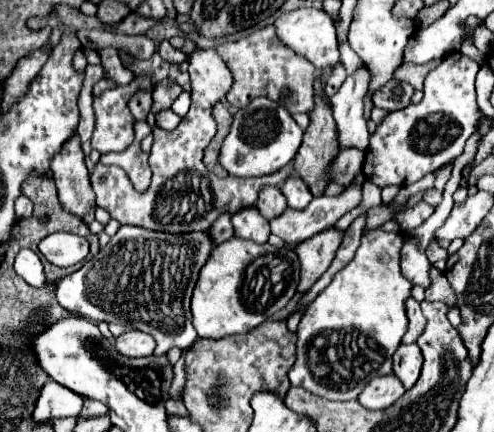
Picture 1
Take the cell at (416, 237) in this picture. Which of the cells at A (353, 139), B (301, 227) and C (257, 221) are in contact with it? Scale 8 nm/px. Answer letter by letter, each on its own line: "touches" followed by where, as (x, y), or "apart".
A: apart
B: apart
C: apart

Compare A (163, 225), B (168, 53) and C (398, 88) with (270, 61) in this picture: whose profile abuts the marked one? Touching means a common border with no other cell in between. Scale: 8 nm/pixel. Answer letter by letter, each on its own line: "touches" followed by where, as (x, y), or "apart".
A: touches (226, 67)
B: apart
C: apart

